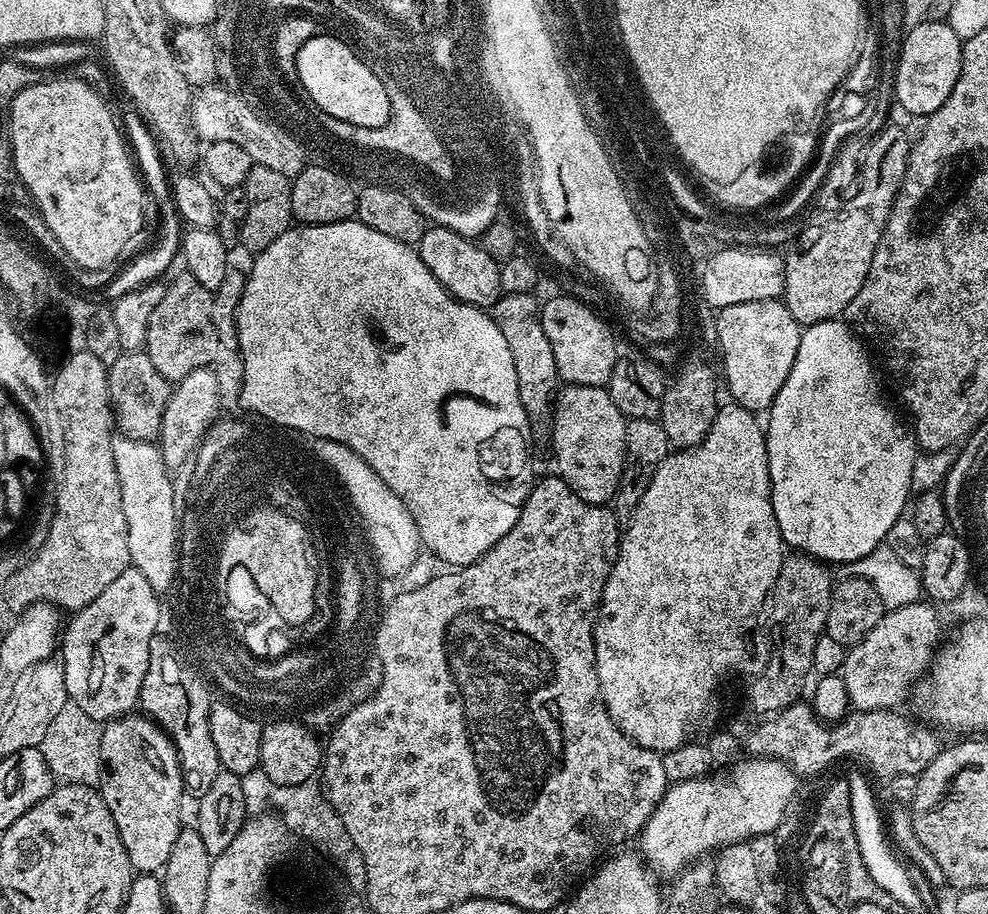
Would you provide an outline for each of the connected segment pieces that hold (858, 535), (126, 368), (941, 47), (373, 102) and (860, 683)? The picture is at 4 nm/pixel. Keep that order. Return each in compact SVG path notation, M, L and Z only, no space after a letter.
M837 318L809 324L800 333L800 345L794 366L771 408L766 413L766 439L768 441L768 473L772 483L772 505L774 518L778 522L778 530L782 534L785 545L797 553L813 556L815 560L837 566L844 563L854 563L856 559L870 554L875 548L884 544L886 534L900 516L905 515L910 504L910 470L914 470L914 462L918 455L918 445L915 435L896 417L896 412L884 401L884 392L876 385L876 372L859 344L857 333L843 319Z
M123 351L113 365L107 367L109 398L112 402L112 415L119 435L131 440L159 441L160 431L165 431L164 415L168 399L172 396L173 385L162 374L154 362L150 362L147 351Z
M928 18L907 29L895 61L895 103L901 104L912 116L931 116L934 110L938 110L938 106L942 106L942 102L946 102L946 98L950 98L950 90L954 90L954 82L958 82L961 47L962 41L946 22Z
M309 35L298 50L297 74L320 112L358 127L380 127L390 118L391 104L386 88L365 61L351 47L335 36Z
M917 602L885 611L878 626L874 626L874 630L870 630L862 642L847 649L842 677L850 705L855 711L899 709L899 704L907 696L909 699L917 681L931 669L932 661L942 644L940 616L931 607L935 608L931 603Z

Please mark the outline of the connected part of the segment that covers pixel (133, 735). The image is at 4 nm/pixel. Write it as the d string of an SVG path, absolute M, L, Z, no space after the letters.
M129 714L103 725L98 791L118 826L133 869L140 874L163 870L182 827L180 807L186 801L186 793L176 747L155 720L143 714Z

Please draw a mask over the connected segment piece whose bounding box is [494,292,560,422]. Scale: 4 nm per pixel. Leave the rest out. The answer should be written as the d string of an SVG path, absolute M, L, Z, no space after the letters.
M532 292L526 294L504 294L494 305L494 319L498 330L502 330L502 338L506 338L506 346L510 346L510 358L514 358L514 374L518 374L518 394L522 398L522 406L526 410L529 421L544 420L553 415L554 397L558 392L558 366L554 362L554 350L550 350L550 338L546 338L546 330L542 330L540 321L541 301L535 300Z

